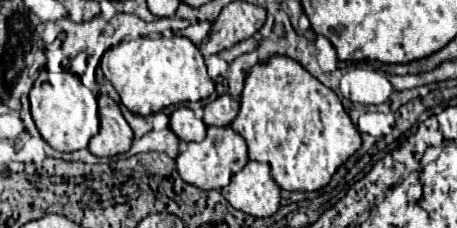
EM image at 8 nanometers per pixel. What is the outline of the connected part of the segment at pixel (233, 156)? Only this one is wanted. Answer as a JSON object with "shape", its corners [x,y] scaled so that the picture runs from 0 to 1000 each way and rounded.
{"shape":[[[455,553],[451,605],[442,623],[416,623],[407,667],[398,667],[385,693],[385,737],[389,737],[389,763],[398,772],[398,789],[438,833],[490,825],[503,798],[508,763],[525,754],[538,719],[543,719],[538,623],[503,553],[490,553],[490,561]]]}

